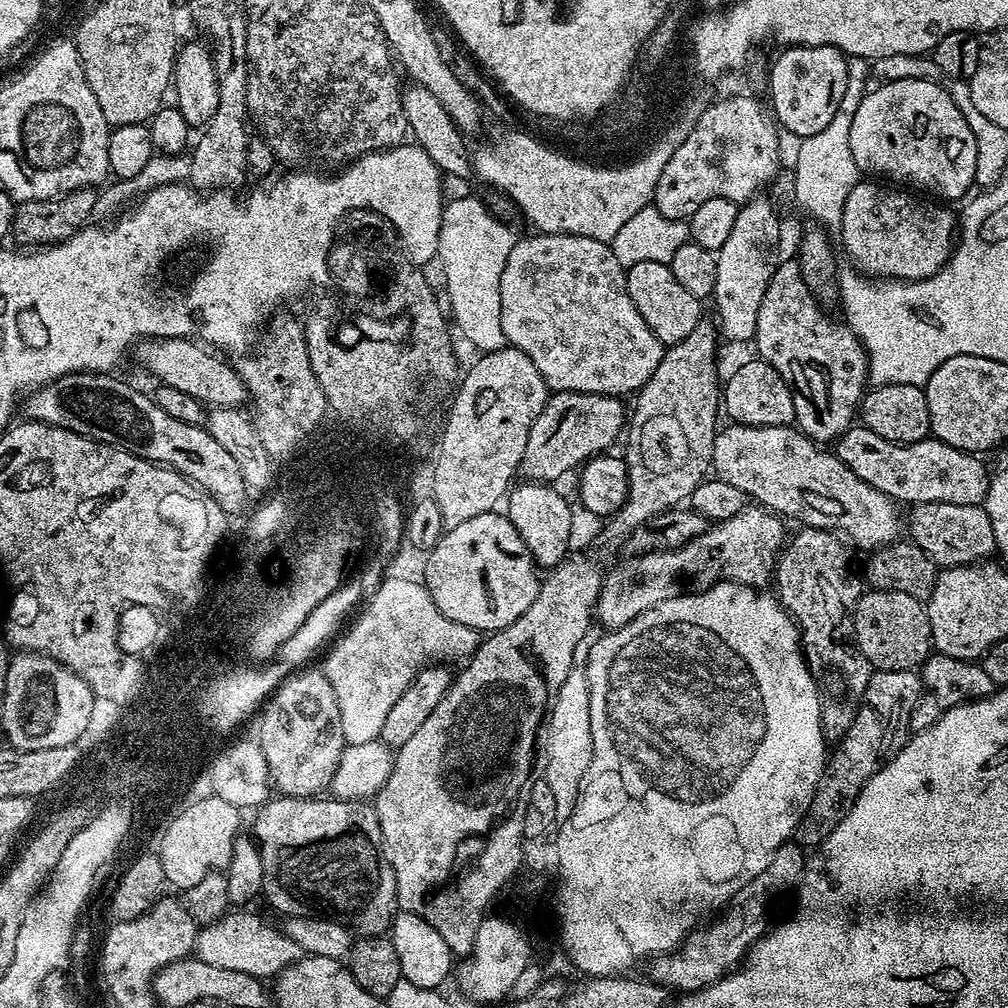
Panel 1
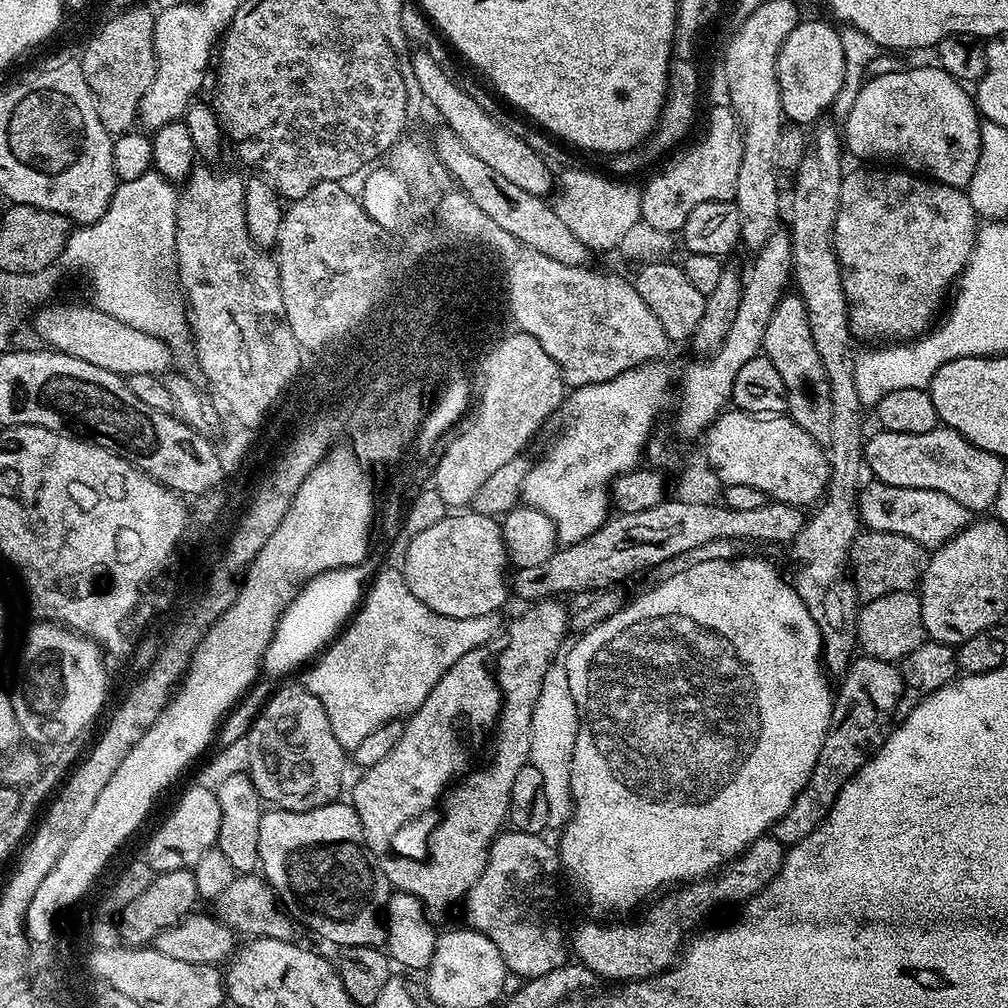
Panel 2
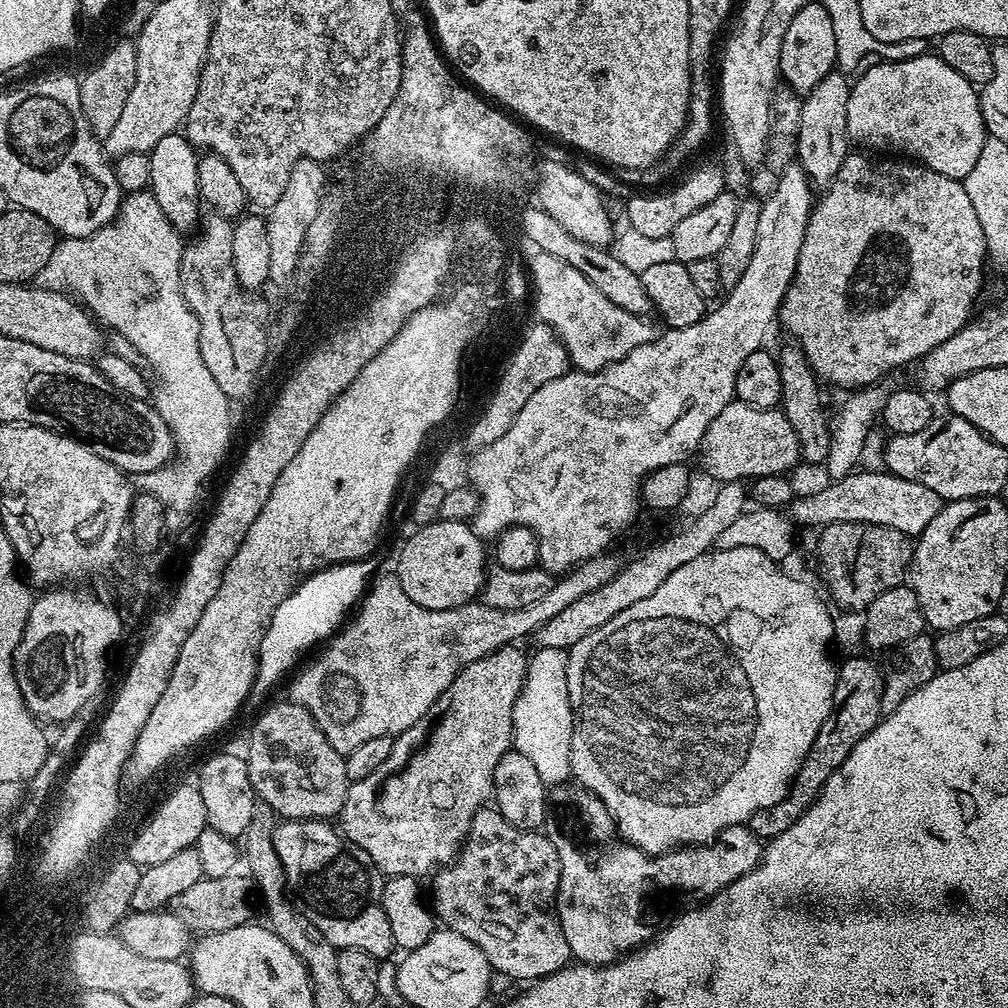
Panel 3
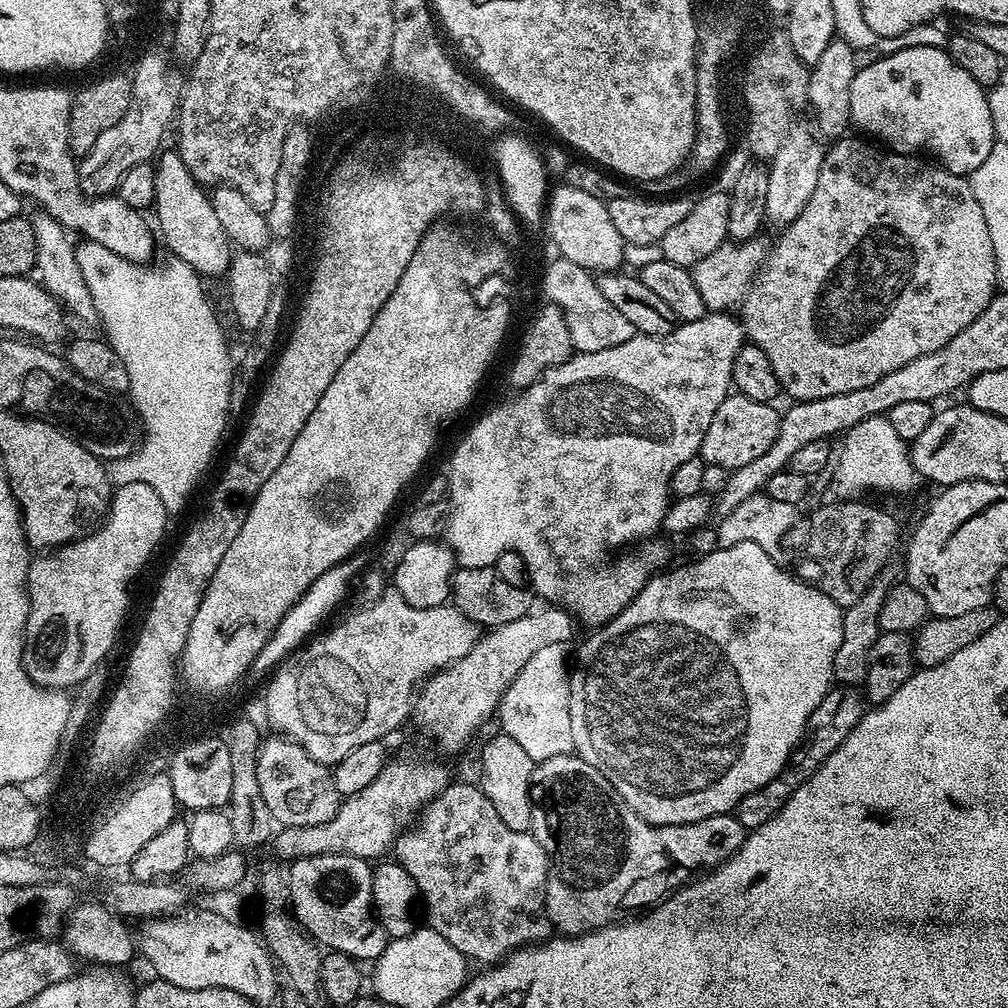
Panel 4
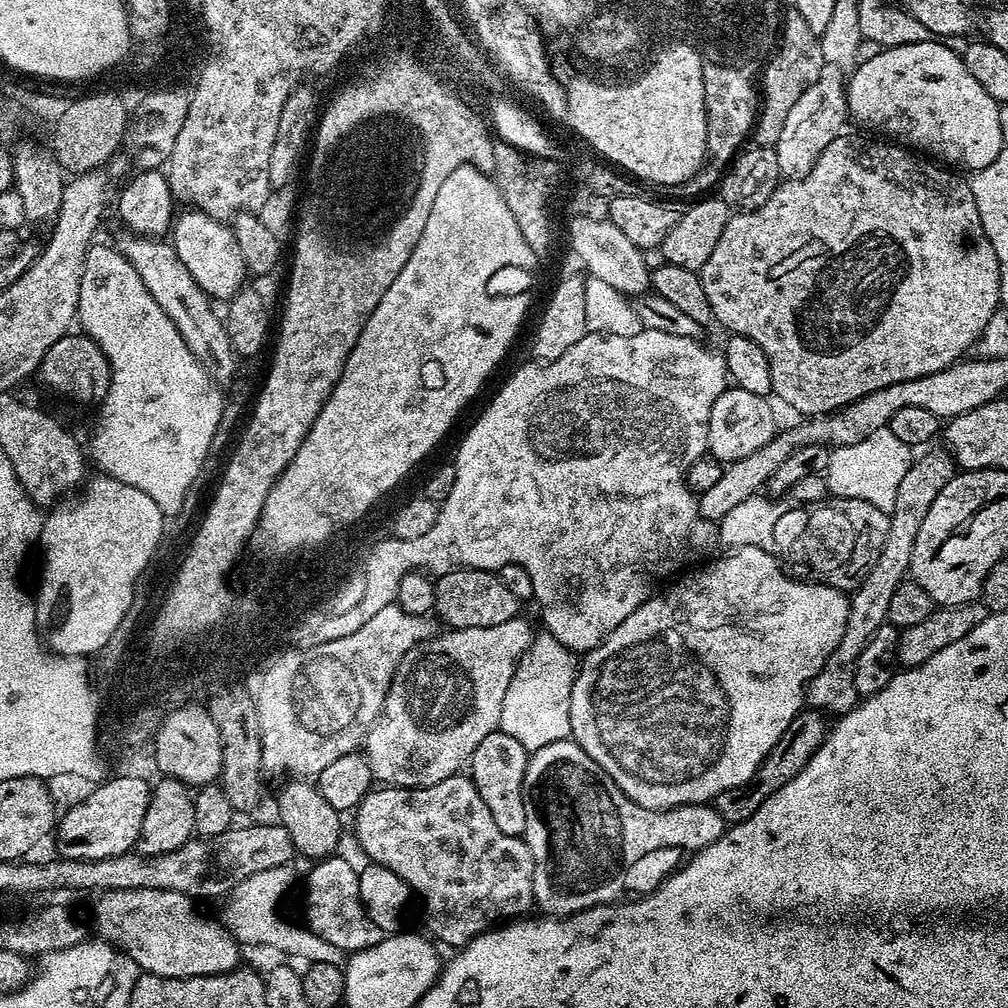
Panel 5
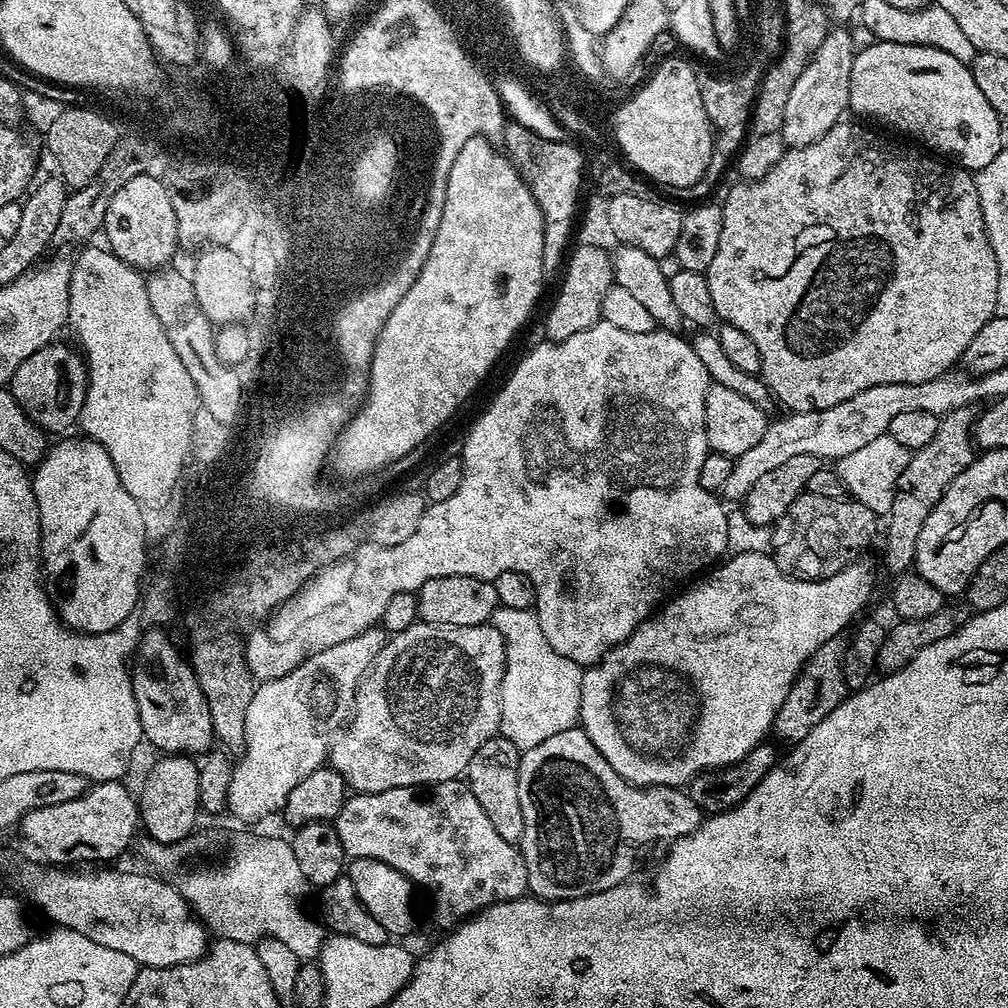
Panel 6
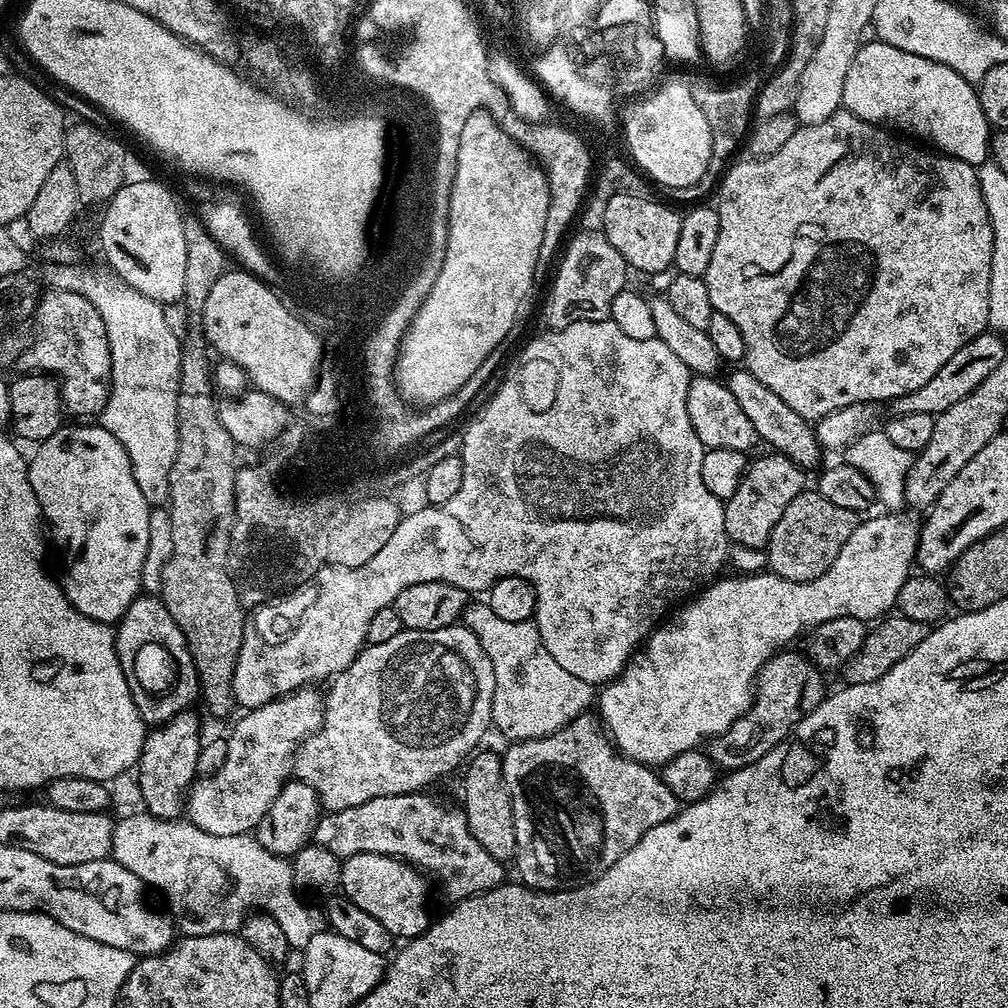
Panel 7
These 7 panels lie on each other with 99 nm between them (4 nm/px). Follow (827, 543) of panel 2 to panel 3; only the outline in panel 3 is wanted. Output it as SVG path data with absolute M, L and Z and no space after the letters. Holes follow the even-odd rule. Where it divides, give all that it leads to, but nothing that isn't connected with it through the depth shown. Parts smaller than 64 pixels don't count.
M833 70L826 78L822 78L822 82L818 82L818 86L814 86L814 90L803 97L796 131L796 160L804 168L813 185L831 184L842 162L850 154L850 137L846 126L849 91L849 77L843 71Z

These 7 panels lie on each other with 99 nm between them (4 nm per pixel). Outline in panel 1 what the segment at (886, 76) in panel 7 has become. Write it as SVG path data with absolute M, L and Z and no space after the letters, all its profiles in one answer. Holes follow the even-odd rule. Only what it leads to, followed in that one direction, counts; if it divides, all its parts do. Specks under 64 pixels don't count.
M902 78L889 84L880 82L875 87L873 92L872 89L865 91L850 122L850 154L854 154L854 162L861 173L872 178L889 176L892 179L889 181L925 188L944 202L952 202L948 200L956 200L959 196L967 197L968 187L973 187L976 179L976 143L970 126L966 126L966 118L962 118L962 110L954 104L954 98L950 98L941 84L918 78Z

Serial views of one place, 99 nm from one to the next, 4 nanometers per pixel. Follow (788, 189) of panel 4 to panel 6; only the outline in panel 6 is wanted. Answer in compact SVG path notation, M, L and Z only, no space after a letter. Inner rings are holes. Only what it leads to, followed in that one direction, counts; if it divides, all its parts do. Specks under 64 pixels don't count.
M833 27L828 36L822 38L822 46L818 46L814 58L807 64L806 69L802 70L790 90L784 124L780 131L787 147L801 148L817 141L833 126L841 123L845 119L844 112L849 111L850 66L854 62L856 52L851 46L850 31L840 28L843 27Z

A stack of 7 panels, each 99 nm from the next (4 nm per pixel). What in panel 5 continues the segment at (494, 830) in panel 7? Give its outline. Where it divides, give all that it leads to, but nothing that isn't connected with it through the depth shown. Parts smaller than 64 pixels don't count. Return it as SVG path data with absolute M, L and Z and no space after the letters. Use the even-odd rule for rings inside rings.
M497 730L486 734L486 738L478 742L470 761L470 778L478 794L482 794L482 802L486 802L498 830L502 830L502 834L507 836L523 837L526 830L524 775L529 755L522 742L517 742L510 738L510 734Z

